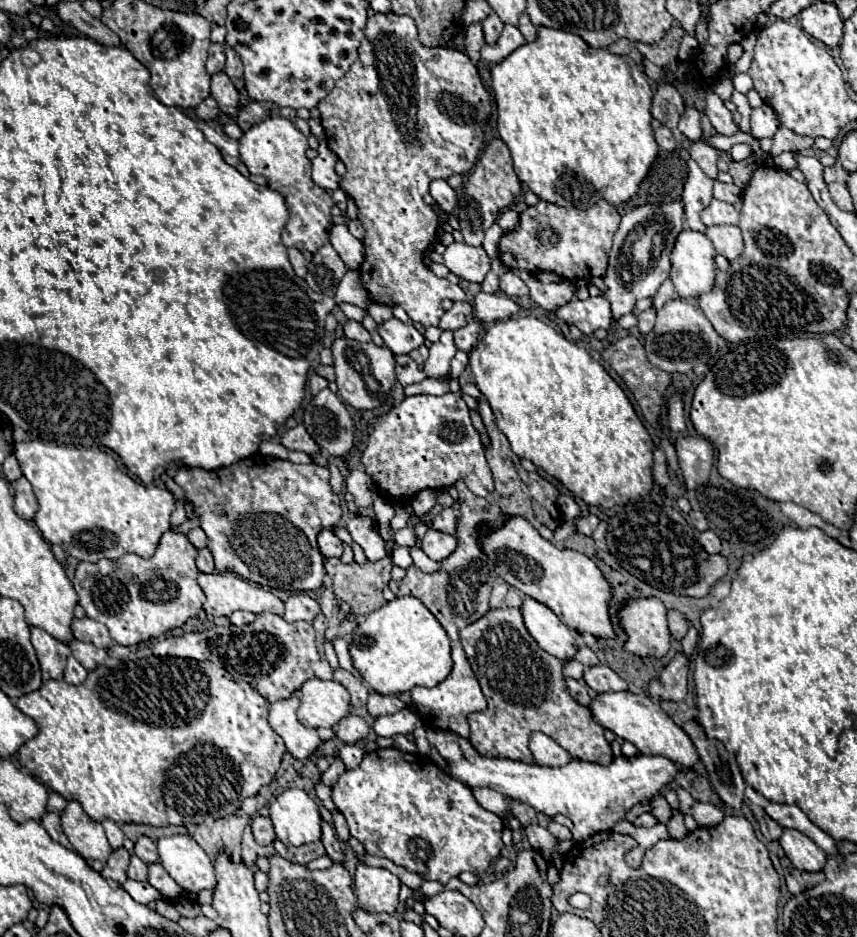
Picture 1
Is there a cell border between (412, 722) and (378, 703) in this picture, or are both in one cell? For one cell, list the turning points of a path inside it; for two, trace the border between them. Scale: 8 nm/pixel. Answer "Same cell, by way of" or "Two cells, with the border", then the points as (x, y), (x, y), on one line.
Two cells, with the border (375, 719), (380, 716), (385, 716), (386, 714), (396, 714), (396, 712), (400, 712), (400, 710), (404, 710), (404, 708), (407, 708), (409, 706)

